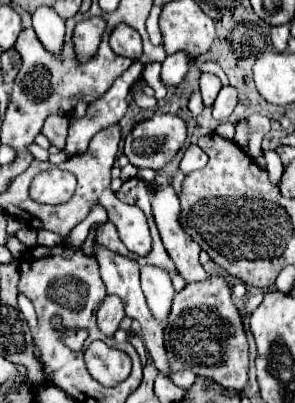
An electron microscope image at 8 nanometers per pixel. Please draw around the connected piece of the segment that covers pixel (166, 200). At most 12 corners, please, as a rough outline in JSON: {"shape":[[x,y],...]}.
{"shape":[[171,186],[153,192],[163,246],[187,284],[207,280],[201,248],[179,224]]}

